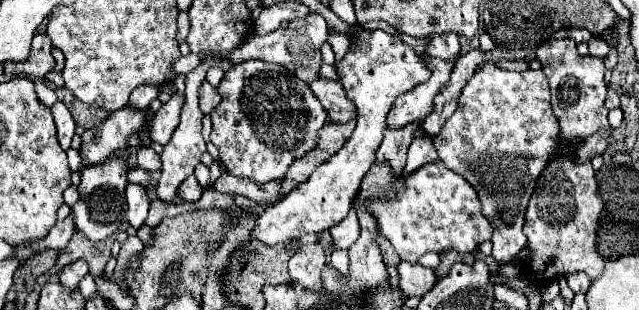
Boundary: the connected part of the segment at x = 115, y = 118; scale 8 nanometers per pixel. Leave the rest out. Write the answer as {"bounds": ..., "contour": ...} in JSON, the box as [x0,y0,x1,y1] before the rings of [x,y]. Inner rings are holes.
{"bounds":[80,107,144,167],"contour":[[[124,107],[120,111],[110,113],[110,117],[96,129],[86,129],[80,147],[82,163],[102,163],[114,153],[126,153],[126,147],[130,145],[128,165],[136,167],[136,149],[140,145],[138,129],[144,125],[144,119],[144,113],[134,111],[132,107]]]}

